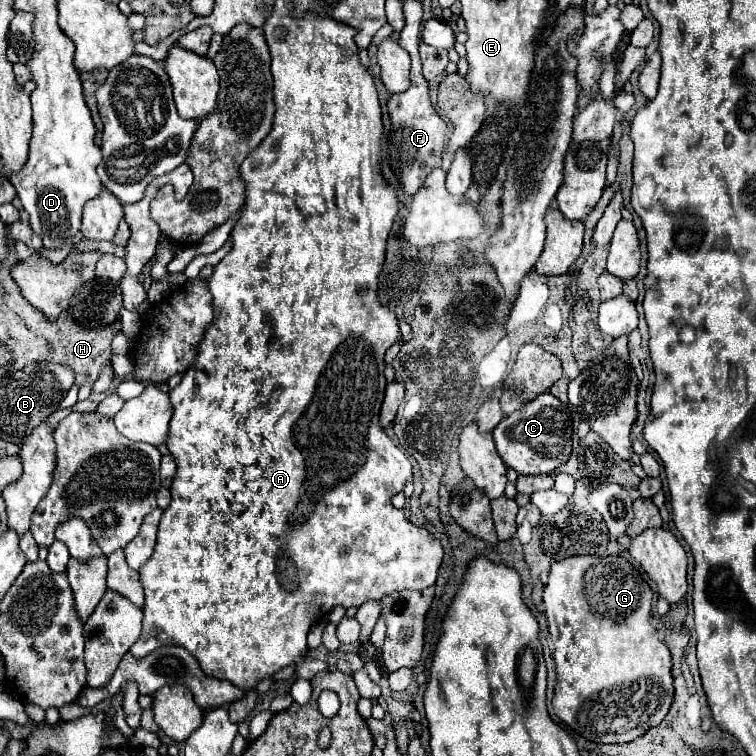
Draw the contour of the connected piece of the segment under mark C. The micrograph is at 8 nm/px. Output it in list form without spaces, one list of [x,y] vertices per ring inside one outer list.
[[[542,393],[534,403],[526,403],[522,409],[504,417],[492,431],[496,451],[502,461],[516,469],[520,475],[552,473],[558,465],[566,463],[572,451],[572,417],[568,405],[556,399],[552,393]]]

